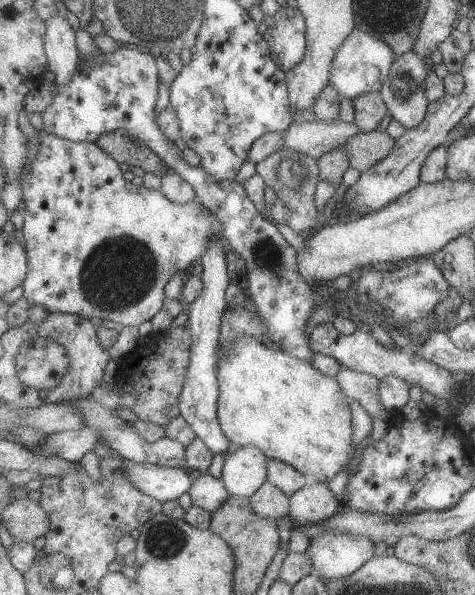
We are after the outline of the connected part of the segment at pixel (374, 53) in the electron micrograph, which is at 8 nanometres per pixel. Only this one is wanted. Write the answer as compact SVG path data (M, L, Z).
M355 28L350 31L344 42L336 47L334 58L330 63L328 85L334 87L334 91L341 98L350 101L362 93L379 92L394 59L390 47L384 41Z

